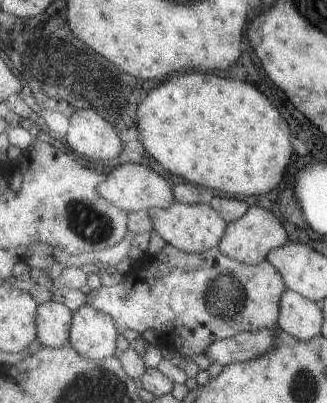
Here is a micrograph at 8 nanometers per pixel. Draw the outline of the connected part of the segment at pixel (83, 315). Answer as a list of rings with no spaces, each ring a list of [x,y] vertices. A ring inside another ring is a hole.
[[[86,303],[74,313],[70,343],[88,359],[108,359],[116,356],[120,328],[113,315]]]

